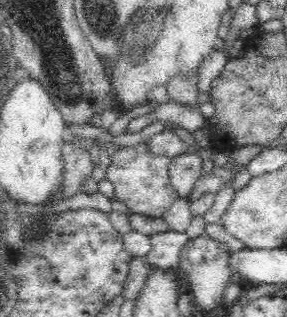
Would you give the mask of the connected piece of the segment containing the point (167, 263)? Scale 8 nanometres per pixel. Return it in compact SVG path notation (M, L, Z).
M167 230L167 232L156 232L150 236L151 249L145 255L149 266L175 268L179 265L179 252L188 241L185 232Z

